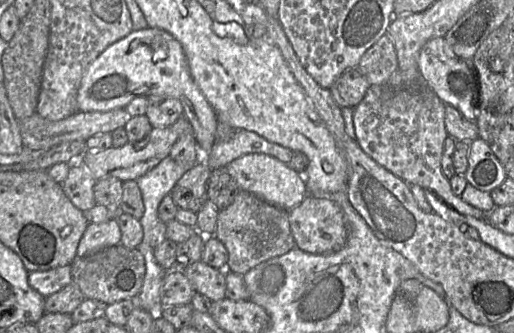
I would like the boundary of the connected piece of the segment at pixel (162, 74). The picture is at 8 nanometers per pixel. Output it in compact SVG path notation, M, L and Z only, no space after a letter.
M148 27L132 31L108 46L87 68L77 93L78 112L125 108L136 97L169 96L178 99L192 125L200 154L208 154L216 143L218 118L194 82L180 42L169 32Z

